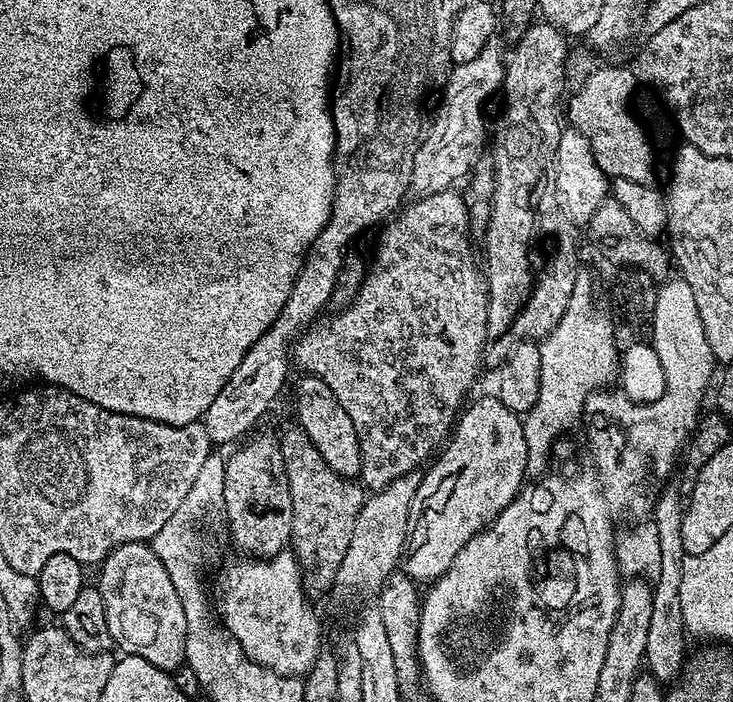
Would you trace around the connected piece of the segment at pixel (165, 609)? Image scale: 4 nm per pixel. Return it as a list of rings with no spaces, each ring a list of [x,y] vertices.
[[[145,541],[124,543],[101,561],[96,587],[106,603],[107,629],[123,655],[144,658],[174,672],[185,663],[186,618],[176,588],[162,560]]]

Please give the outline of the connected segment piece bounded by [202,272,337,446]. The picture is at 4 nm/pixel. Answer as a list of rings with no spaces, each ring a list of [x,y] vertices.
[[[298,272],[295,275],[290,298],[279,312],[278,318],[265,334],[262,334],[258,342],[252,344],[242,362],[238,364],[238,369],[234,370],[225,386],[222,386],[222,390],[218,390],[218,398],[214,398],[214,402],[210,402],[210,406],[204,412],[202,423],[213,445],[224,446],[220,444],[239,441],[269,410],[285,386],[289,370],[292,370],[292,343],[302,331],[310,328],[319,319],[318,314],[330,298],[333,299],[336,289],[337,282],[322,282],[316,274]]]

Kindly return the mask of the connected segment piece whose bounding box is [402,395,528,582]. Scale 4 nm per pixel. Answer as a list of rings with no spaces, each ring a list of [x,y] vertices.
[[[495,395],[484,396],[470,404],[459,413],[450,439],[435,457],[436,465],[421,475],[418,494],[414,494],[412,527],[408,534],[406,555],[402,560],[402,571],[414,582],[431,582],[446,574],[454,558],[458,558],[458,550],[462,550],[470,538],[484,531],[506,506],[510,506],[526,480],[528,451],[521,417],[500,407],[500,401]]]

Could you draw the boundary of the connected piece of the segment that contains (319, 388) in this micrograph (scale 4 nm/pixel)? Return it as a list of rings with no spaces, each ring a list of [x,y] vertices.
[[[307,374],[299,377],[301,380],[296,384],[296,416],[299,427],[306,430],[310,442],[318,446],[318,452],[326,462],[330,462],[330,468],[335,472],[349,478],[360,475],[360,443],[358,434],[354,430],[354,422],[350,422],[350,414],[346,414],[346,406],[338,402],[338,394],[330,390],[330,386],[317,376]]]

